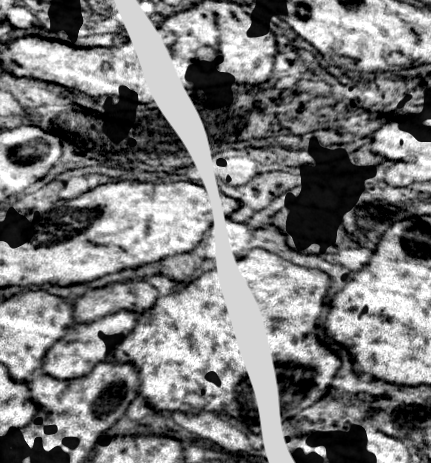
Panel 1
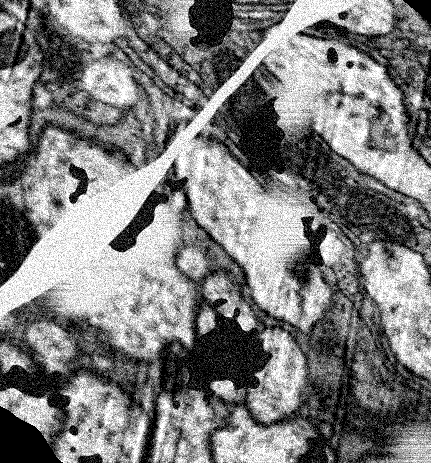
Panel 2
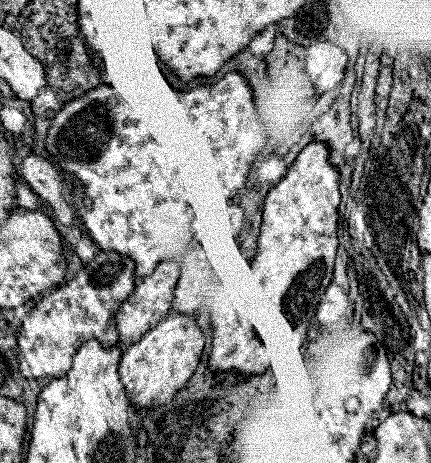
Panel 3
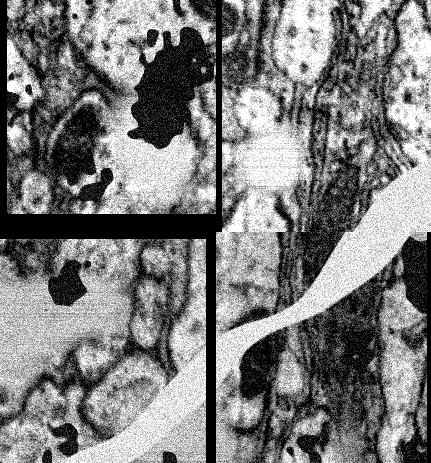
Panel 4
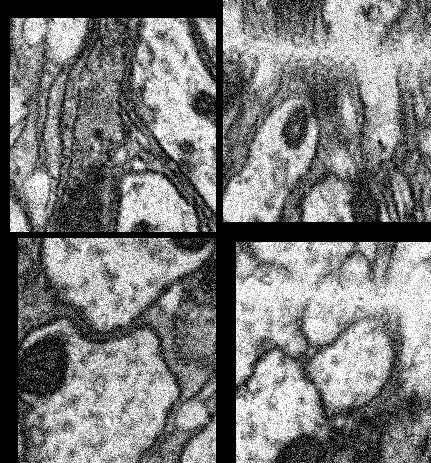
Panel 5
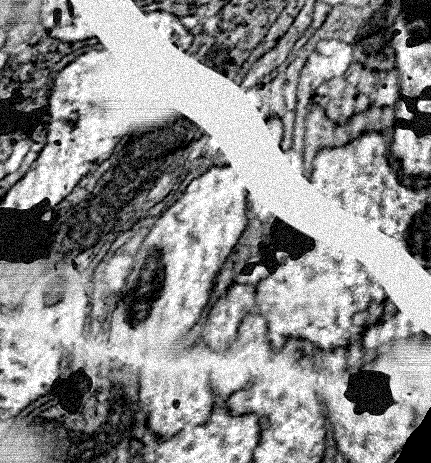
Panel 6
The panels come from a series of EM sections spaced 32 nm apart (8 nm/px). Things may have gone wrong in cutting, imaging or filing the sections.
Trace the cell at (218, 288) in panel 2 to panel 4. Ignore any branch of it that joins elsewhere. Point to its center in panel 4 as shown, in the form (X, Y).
(152, 296)

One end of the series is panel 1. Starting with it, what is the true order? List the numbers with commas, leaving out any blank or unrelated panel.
1, 5, 6, 3, 4, 2

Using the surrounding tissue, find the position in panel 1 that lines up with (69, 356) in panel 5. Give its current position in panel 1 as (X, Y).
(299, 357)

